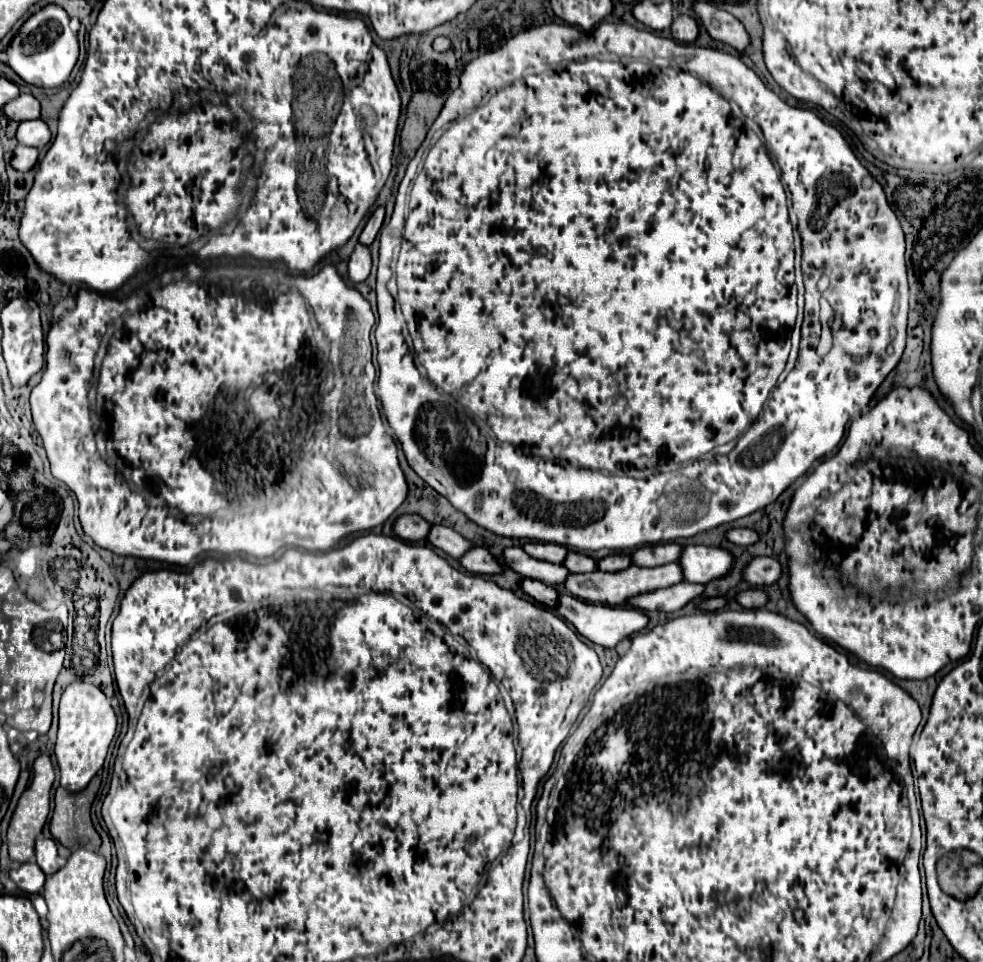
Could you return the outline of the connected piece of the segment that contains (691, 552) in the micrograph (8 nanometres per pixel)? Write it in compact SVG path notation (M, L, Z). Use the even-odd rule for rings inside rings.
M686 545L678 559L688 583L708 583L722 577L732 567L732 561L734 557L728 551L706 545Z

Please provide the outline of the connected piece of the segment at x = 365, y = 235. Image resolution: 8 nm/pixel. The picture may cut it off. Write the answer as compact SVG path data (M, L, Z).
M380 207L380 209L376 209L376 211L372 213L372 217L368 219L368 223L366 223L366 227L364 227L362 235L360 235L360 243L364 243L366 247L370 247L372 241L376 239L376 235L378 235L380 227L382 227L382 221L384 221L384 209Z

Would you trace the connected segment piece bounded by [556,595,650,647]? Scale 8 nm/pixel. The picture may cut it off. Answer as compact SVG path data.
M560 595L556 611L558 611L560 617L564 617L568 623L572 623L576 627L576 631L580 631L582 637L586 637L588 641L592 641L596 645L602 645L602 647L614 647L624 637L646 629L648 621L650 621L648 615L644 611L640 611L640 609L620 609L620 607L596 605L596 603L580 601L580 599L572 597L572 595Z

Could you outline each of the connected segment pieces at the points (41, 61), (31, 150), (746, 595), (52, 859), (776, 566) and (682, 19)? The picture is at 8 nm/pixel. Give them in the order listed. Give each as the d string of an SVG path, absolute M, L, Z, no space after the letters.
M46 5L36 11L20 31L14 35L12 43L6 49L8 65L30 85L34 87L60 87L72 73L72 67L78 59L78 39L76 33L68 27L68 15L58 5Z
M18 145L12 153L12 159L10 159L10 165L16 169L16 171L30 171L34 167L38 159L38 149L36 147L24 147L24 145Z
M746 589L746 591L736 593L736 601L744 609L760 609L766 605L768 595L762 589Z
M38 837L36 839L36 863L40 865L40 869L46 875L56 873L60 867L56 863L58 851L56 851L56 841L54 839L46 839L46 837Z
M754 557L742 571L742 579L752 587L772 585L782 573L782 567L776 559L770 557Z
M678 15L672 21L672 27L670 29L672 29L672 37L676 41L682 41L682 43L692 43L698 37L698 25L688 15Z

